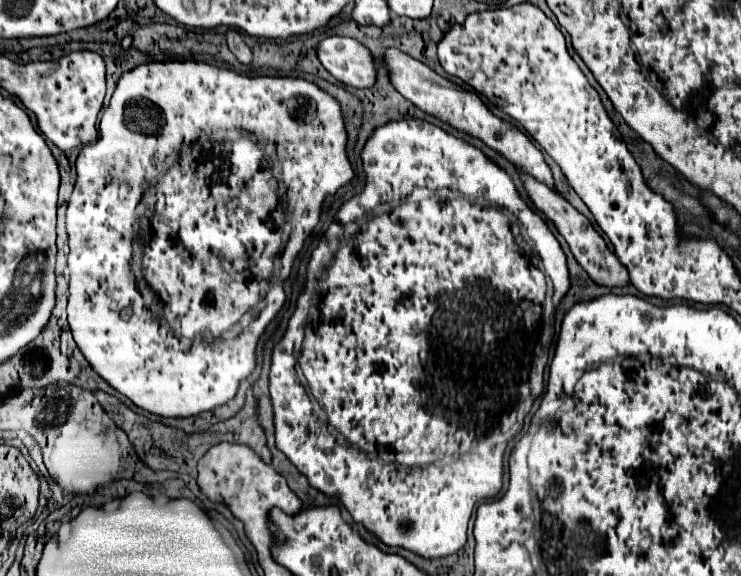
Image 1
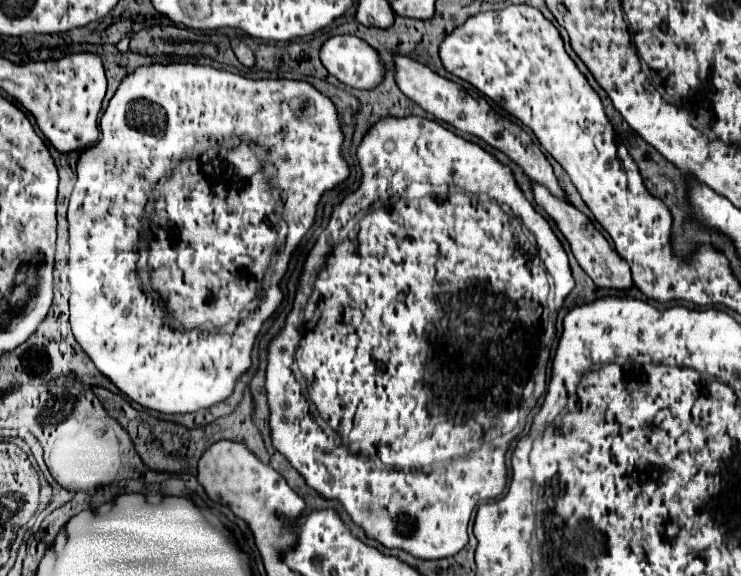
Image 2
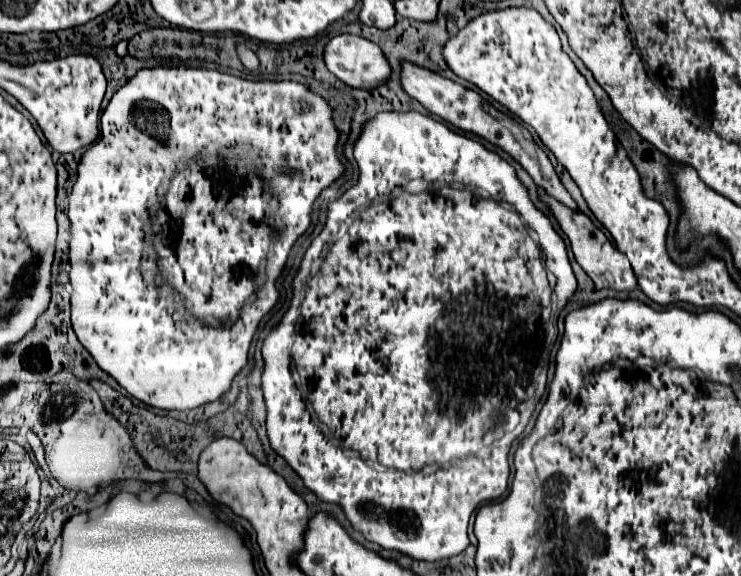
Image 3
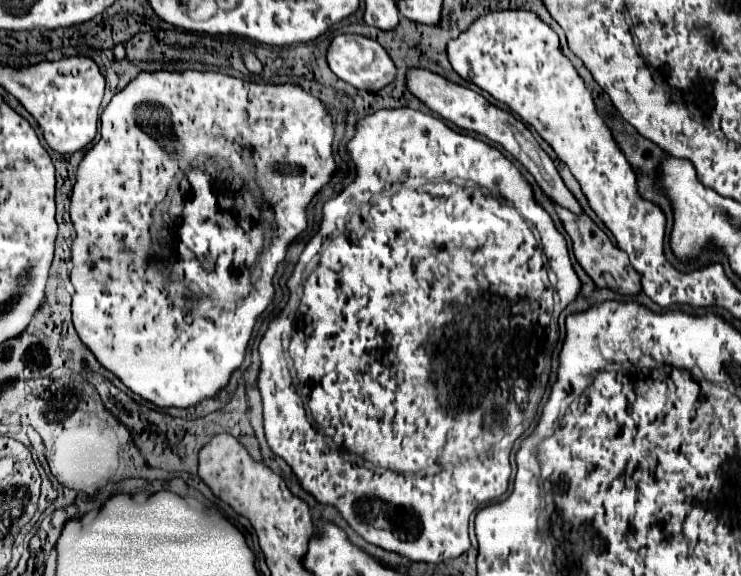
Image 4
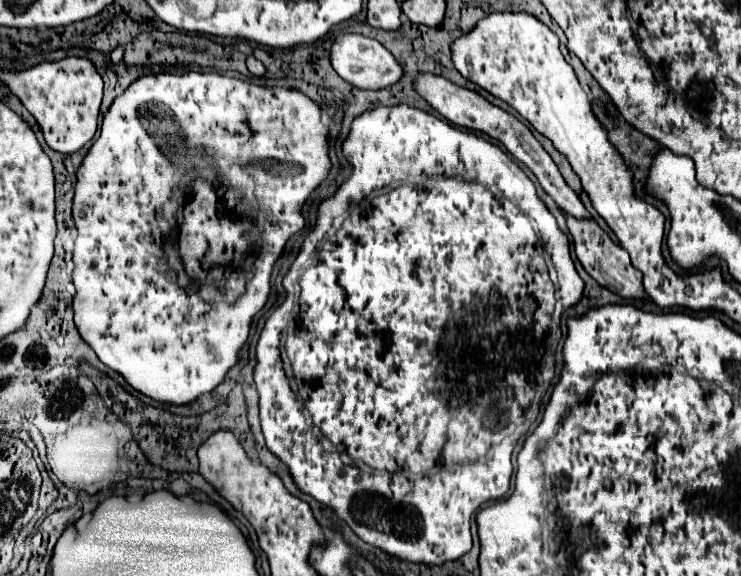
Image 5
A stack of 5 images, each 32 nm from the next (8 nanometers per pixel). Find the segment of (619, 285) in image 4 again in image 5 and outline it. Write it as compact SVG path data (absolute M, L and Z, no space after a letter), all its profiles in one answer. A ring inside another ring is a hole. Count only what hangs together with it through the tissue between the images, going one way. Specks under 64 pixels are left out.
M562 212L568 224L568 230L574 240L574 252L584 266L584 270L604 288L624 296L624 298L644 298L644 288L642 288L642 276L640 272L630 264L628 252L620 248L618 244L612 242L612 238L594 222L594 220L576 220L568 212Z

